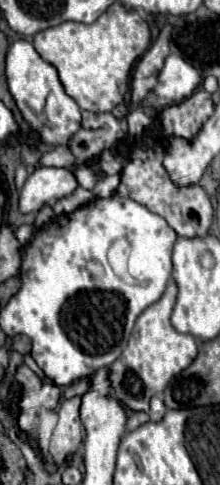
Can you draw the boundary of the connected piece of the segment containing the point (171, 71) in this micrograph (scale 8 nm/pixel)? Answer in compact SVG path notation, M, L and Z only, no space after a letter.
M169 55L165 59L165 67L159 73L159 81L155 85L155 93L171 103L183 101L189 97L201 83L199 71L187 63L179 55Z

